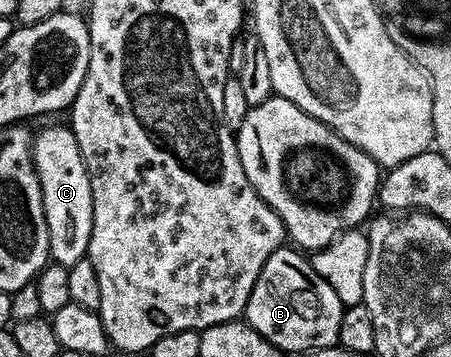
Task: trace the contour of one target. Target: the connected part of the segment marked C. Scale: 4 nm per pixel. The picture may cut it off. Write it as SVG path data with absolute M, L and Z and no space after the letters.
M71 126L44 127L35 132L32 160L42 189L43 212L46 213L49 258L66 268L87 256L93 231L93 191L78 141Z

